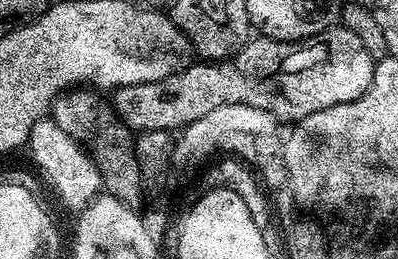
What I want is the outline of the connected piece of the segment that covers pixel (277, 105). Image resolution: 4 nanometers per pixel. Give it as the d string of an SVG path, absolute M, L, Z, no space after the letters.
M332 27L300 41L274 41L271 37L259 35L224 61L195 63L199 65L191 63L160 81L116 89L113 93L113 108L124 125L139 135L147 135L158 129L182 130L201 119L201 115L209 115L213 107L225 107L225 103L245 103L249 107L261 107L274 115L276 122L294 123L305 115L313 115L313 111L325 111L325 107L361 99L361 95L369 91L369 83L373 83L375 62L376 58L365 51L361 39L357 39L353 31L342 27Z

